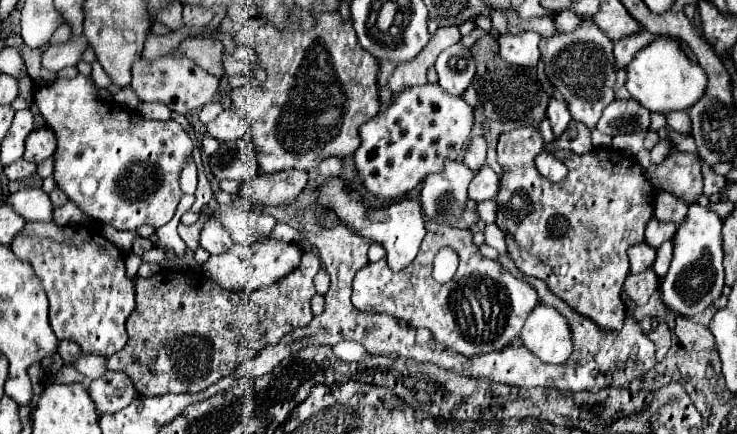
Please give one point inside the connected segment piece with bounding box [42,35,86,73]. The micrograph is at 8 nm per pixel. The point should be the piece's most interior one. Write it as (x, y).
(56, 57)

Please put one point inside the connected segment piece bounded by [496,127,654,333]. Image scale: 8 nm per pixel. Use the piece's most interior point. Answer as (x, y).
(592, 185)

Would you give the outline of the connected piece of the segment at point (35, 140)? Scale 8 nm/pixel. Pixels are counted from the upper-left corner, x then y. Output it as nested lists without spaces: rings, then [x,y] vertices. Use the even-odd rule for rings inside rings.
[[[36,129],[28,135],[26,141],[26,153],[24,159],[40,165],[48,157],[52,157],[56,151],[56,137],[50,129]]]

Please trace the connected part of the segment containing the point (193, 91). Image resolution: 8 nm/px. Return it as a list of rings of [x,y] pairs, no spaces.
[[[174,53],[166,55],[164,59],[152,65],[138,59],[132,67],[132,83],[130,83],[130,87],[134,89],[140,101],[158,101],[182,115],[198,111],[206,103],[210,103],[214,95],[218,93],[218,85],[220,85],[218,77],[206,73],[204,69],[200,69],[196,63],[192,63],[186,57],[174,57]]]

